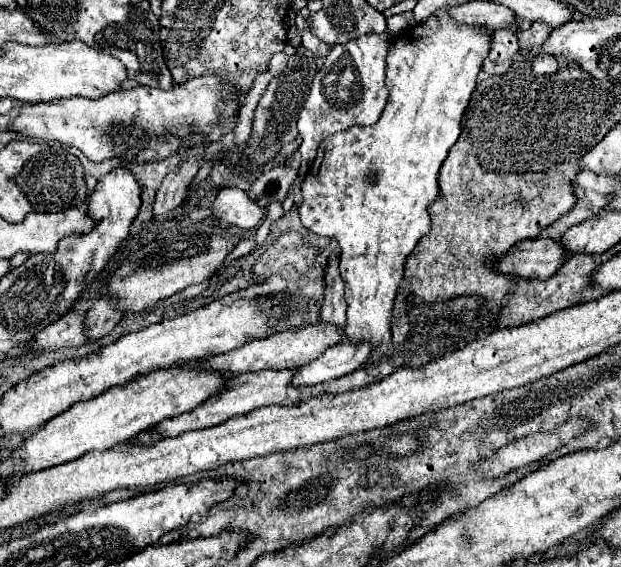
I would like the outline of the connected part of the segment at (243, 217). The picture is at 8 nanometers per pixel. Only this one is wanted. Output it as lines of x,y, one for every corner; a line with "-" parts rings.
223,187
217,193
217,199
211,209
215,211
215,217
221,223
237,225
243,229
257,227
265,217
265,209
261,209
255,201
249,199
245,191
237,187

